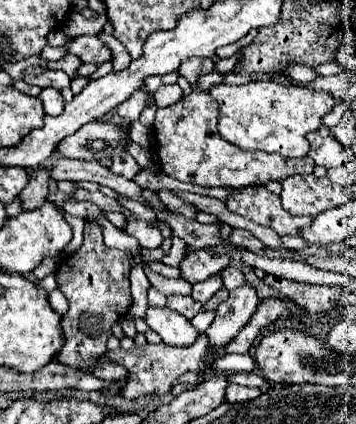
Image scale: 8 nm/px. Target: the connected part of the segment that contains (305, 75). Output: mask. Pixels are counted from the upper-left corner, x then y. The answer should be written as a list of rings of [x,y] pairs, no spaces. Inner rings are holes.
[[[292,65],[290,73],[292,73],[292,79],[294,79],[296,83],[302,83],[302,85],[310,85],[312,81],[316,81],[316,79],[320,77],[314,69],[304,67],[304,65]]]

